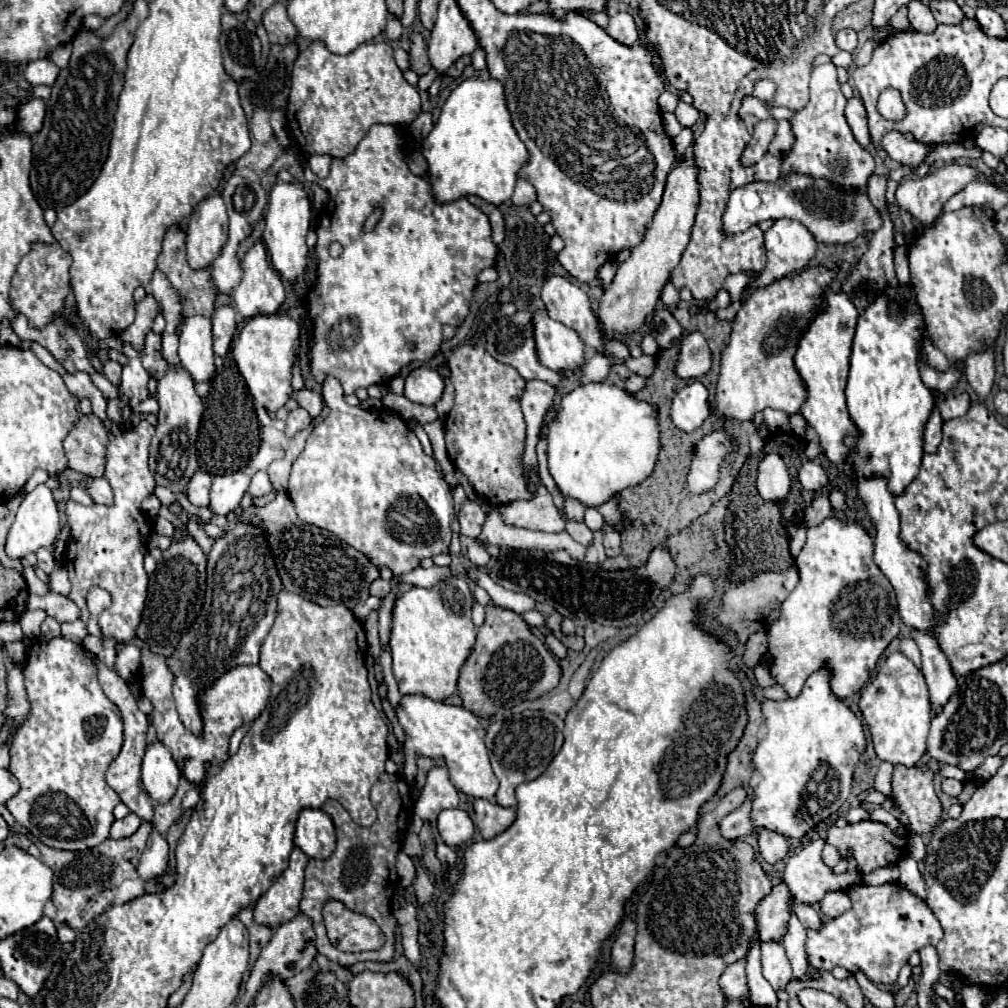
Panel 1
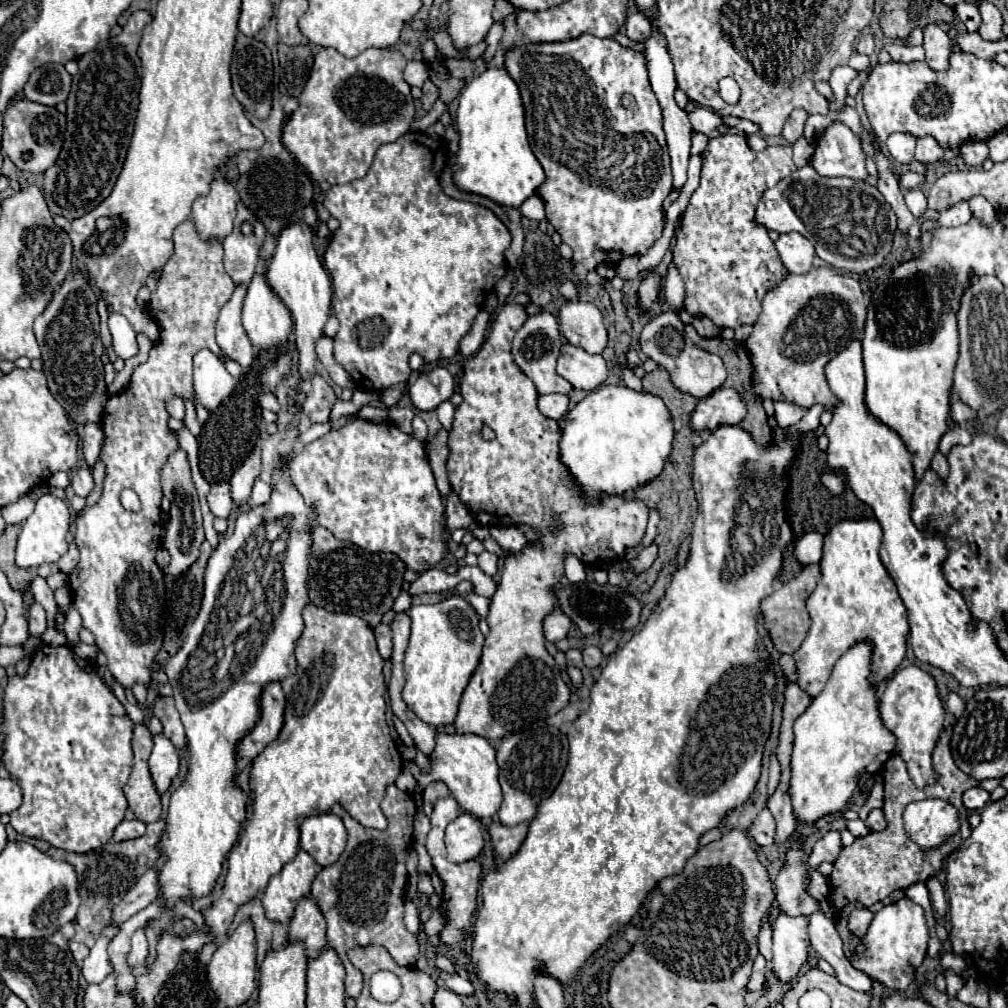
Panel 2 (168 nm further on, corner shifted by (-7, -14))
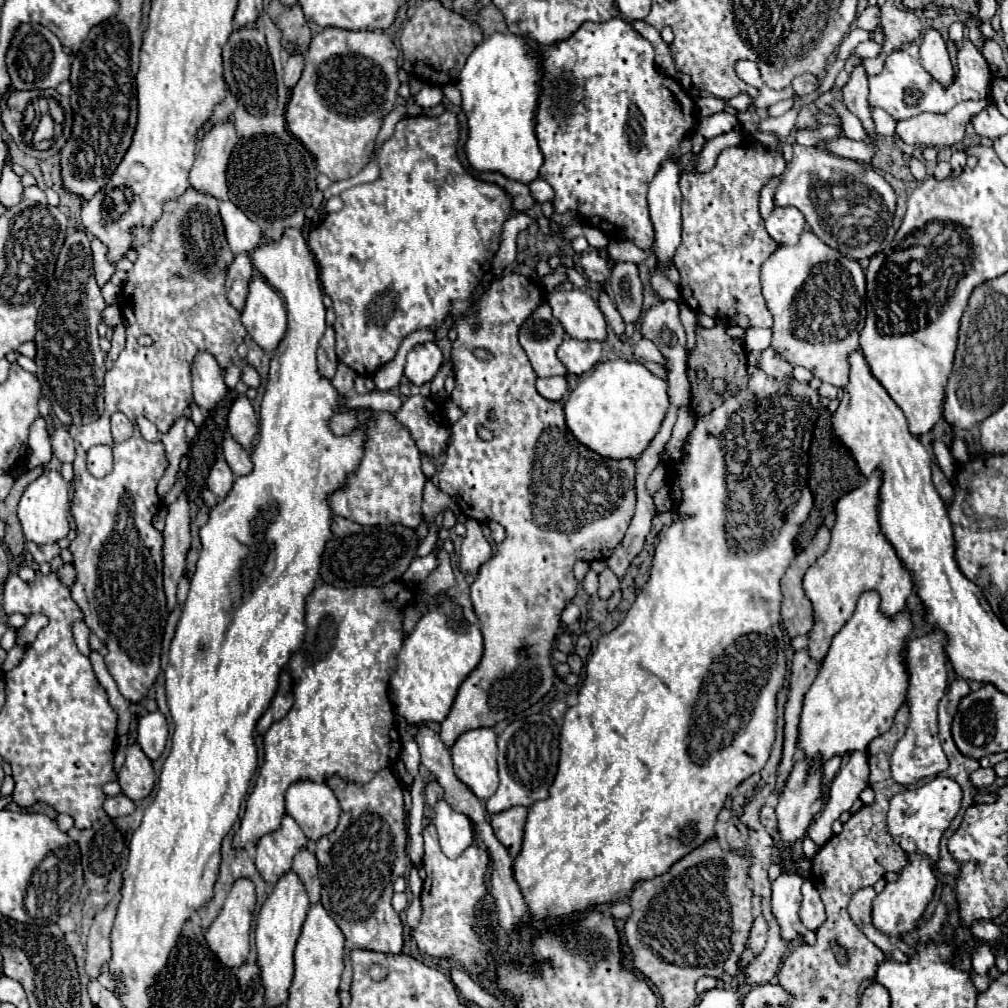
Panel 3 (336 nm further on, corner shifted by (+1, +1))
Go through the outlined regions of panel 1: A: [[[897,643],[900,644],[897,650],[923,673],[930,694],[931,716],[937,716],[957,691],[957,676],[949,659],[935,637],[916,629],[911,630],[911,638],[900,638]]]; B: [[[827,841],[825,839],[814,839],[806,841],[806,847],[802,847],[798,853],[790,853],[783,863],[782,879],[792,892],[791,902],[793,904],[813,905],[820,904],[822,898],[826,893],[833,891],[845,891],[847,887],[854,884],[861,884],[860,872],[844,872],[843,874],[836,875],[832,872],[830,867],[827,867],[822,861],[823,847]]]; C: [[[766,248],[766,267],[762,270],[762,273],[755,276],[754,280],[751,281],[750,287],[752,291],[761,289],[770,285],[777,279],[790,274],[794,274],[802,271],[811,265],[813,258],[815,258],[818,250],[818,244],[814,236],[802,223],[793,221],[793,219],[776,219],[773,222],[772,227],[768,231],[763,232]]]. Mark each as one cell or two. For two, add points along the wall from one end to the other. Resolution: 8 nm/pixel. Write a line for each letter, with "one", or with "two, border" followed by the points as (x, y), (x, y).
A: two, border (910, 638), (917, 644), (919, 649), (923, 672)
B: one
C: one

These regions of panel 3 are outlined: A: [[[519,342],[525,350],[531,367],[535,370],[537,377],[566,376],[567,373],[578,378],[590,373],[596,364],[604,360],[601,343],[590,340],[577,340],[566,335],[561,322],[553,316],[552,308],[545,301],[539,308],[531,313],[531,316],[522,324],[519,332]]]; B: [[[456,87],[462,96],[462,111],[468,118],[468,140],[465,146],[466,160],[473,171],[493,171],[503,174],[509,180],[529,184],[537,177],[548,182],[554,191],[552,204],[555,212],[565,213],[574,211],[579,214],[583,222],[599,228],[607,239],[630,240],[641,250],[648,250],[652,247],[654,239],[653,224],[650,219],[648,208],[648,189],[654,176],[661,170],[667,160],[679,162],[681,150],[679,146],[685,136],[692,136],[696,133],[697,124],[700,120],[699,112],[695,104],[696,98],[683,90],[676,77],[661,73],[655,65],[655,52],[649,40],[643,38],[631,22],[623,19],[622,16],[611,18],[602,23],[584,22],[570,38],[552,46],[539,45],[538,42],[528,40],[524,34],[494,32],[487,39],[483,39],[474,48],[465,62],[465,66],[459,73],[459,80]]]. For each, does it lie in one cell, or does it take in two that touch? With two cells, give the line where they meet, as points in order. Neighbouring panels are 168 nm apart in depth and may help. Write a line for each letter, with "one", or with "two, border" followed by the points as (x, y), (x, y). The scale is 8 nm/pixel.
A: two, border (566, 335), (556, 350), (556, 356), (568, 372)
B: two, border (542, 47), (543, 75), (535, 113), (535, 135), (542, 157), (539, 176)

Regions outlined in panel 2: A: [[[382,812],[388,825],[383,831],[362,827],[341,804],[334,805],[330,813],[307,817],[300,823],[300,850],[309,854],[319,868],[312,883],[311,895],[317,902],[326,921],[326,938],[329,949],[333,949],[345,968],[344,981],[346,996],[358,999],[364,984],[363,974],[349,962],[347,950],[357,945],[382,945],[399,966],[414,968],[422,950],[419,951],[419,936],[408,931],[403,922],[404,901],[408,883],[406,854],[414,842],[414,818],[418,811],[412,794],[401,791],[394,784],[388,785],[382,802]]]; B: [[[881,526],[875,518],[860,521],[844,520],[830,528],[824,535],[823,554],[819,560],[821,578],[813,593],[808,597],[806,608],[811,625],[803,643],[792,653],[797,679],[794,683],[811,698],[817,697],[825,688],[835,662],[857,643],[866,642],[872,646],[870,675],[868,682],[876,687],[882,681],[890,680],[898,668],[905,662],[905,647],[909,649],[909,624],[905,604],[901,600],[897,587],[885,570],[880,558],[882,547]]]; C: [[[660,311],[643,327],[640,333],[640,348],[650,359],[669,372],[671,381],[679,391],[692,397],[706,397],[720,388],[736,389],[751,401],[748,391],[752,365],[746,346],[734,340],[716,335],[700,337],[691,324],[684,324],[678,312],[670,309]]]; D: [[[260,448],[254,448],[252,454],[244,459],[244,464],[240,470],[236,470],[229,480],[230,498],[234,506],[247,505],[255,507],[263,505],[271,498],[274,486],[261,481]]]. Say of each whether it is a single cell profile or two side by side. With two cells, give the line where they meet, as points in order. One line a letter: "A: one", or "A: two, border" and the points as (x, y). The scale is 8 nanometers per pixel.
A: two, border (330, 812), (333, 812), (340, 819), (347, 838), (338, 859), (330, 865), (319, 869)
B: one
C: two, border (684, 324), (684, 333), (695, 344), (715, 354), (722, 361), (725, 367), (722, 387)
D: two, border (258, 478), (252, 485), (252, 491), (246, 503)

